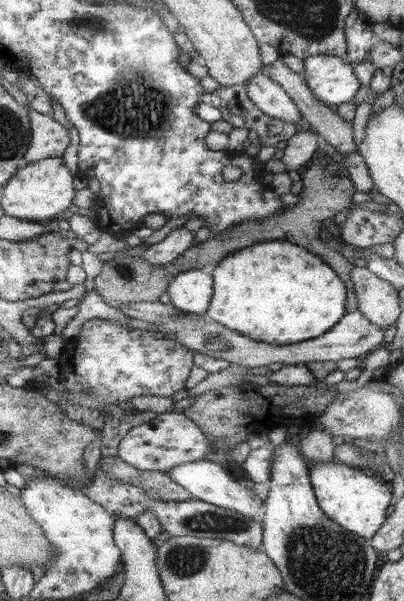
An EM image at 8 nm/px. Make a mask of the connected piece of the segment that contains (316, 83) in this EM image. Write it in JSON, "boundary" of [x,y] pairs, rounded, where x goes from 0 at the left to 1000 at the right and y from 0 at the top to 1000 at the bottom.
{"boundary":[[[827,92],[770,93],[750,100],[757,136],[777,156],[809,175],[874,170],[891,153],[891,136],[876,123],[876,108]]]}

